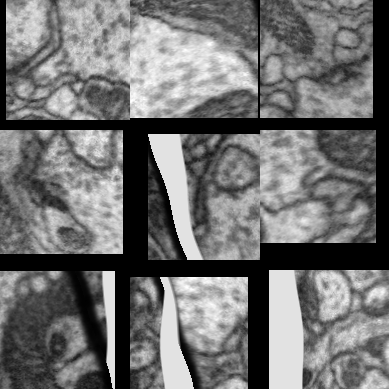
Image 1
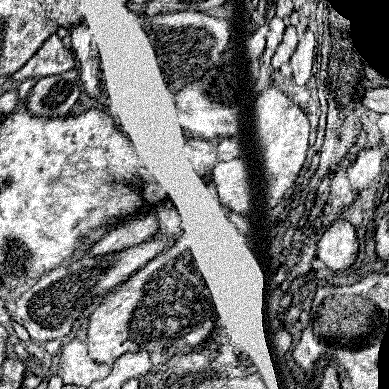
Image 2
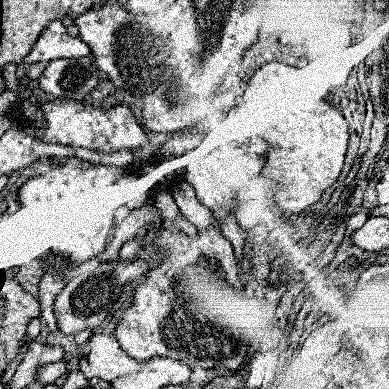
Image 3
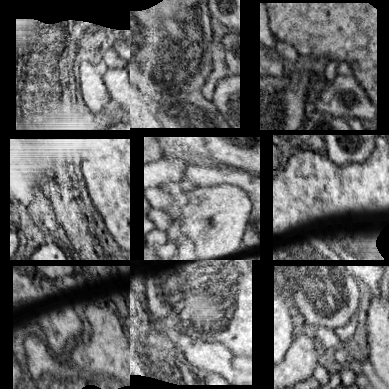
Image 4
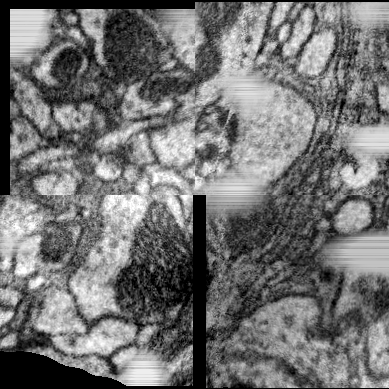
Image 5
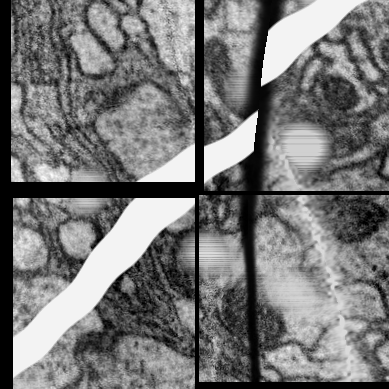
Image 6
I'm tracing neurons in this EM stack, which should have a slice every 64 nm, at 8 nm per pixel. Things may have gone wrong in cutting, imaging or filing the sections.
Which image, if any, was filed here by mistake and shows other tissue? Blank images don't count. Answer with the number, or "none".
1

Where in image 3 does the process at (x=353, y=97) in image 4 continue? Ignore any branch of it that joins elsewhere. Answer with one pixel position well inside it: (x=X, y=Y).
(x=55, y=44)

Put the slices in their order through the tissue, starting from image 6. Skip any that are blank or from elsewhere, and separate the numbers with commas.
6, 5, 3, 2, 4

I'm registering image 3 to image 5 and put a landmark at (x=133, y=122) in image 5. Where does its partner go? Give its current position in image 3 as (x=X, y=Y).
(x=157, y=134)

